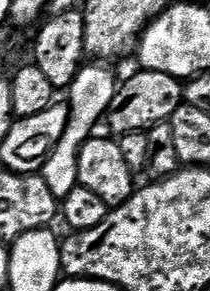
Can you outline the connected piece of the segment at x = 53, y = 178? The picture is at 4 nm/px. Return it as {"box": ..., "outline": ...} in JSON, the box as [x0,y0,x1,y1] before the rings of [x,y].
{"box":[41,61,119,200],"outline":[[[93,61],[84,64],[79,69],[74,81],[67,88],[67,104],[69,105],[69,121],[66,124],[65,132],[58,140],[57,147],[50,153],[50,158],[43,165],[41,176],[49,186],[49,191],[53,192],[56,200],[64,200],[75,187],[79,185],[79,157],[84,143],[91,140],[98,123],[106,118],[109,104],[113,101],[113,95],[119,86],[118,79],[114,73],[105,65]]]}

